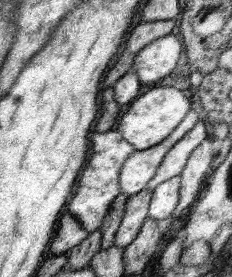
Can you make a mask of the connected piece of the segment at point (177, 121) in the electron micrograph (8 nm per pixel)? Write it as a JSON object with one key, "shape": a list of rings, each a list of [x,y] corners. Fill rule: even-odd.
{"shape":[[[155,87],[151,91],[143,91],[131,103],[127,113],[121,115],[121,121],[117,125],[118,132],[123,139],[135,147],[136,151],[144,151],[159,145],[183,122],[189,113],[191,104],[183,91],[171,87]]]}

